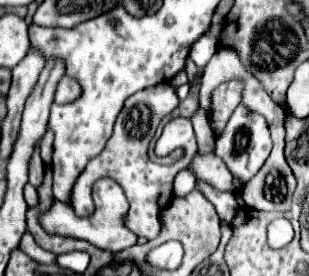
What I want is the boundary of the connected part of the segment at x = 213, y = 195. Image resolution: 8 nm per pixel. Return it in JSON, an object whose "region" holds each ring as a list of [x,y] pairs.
{"region":[[[200,187],[198,189],[208,197],[208,201],[216,207],[216,213],[220,215],[220,219],[224,223],[230,223],[232,221],[232,215],[236,215],[238,211],[238,203],[236,203],[236,197],[232,193],[220,193],[212,187]]]}

